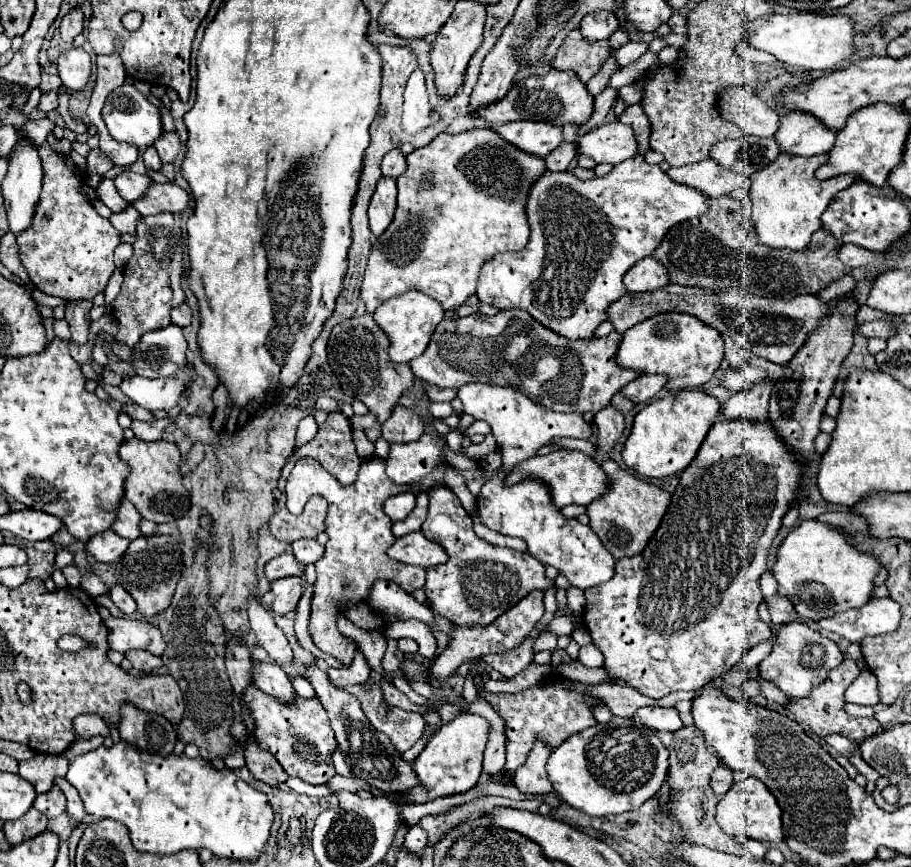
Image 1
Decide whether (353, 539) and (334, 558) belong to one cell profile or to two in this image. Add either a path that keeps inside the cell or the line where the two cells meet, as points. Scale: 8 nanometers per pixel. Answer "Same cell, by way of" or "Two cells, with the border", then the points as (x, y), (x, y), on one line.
Same cell, by way of (338, 557)

